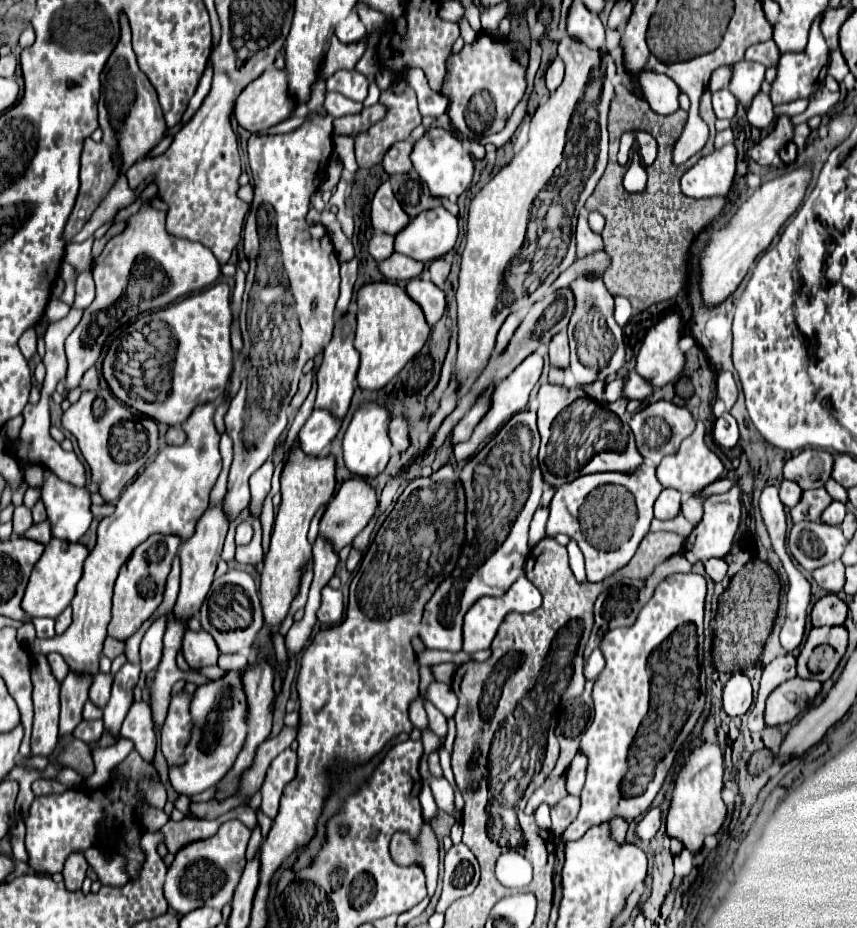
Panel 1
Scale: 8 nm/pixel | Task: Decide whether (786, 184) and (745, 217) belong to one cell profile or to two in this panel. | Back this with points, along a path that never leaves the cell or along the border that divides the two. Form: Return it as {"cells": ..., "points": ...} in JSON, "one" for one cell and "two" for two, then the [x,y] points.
{"cells":"one","points":[[767,202]]}

